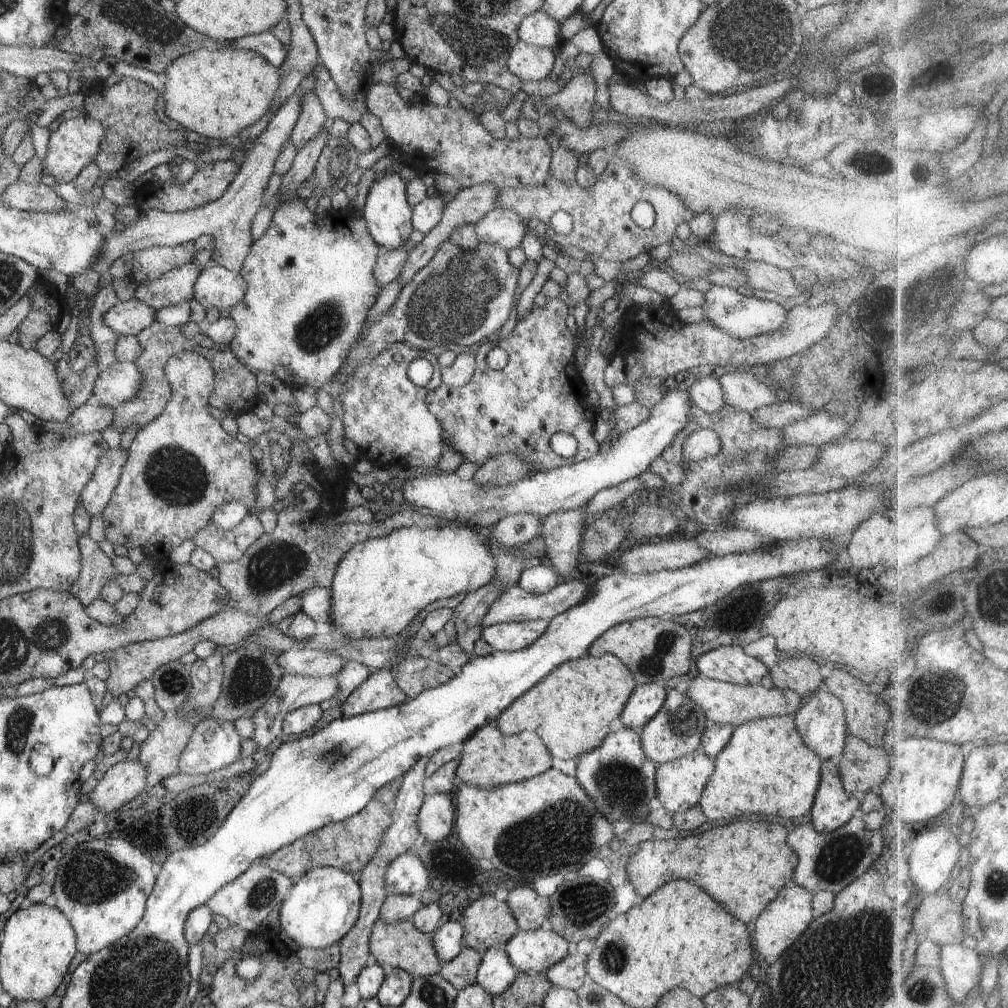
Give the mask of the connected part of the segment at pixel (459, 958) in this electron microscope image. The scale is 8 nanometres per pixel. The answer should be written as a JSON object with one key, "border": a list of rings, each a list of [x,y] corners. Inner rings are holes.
{"border":[[[463,946],[452,960],[441,963],[439,973],[459,991],[476,983],[480,961],[481,954],[477,950]]]}

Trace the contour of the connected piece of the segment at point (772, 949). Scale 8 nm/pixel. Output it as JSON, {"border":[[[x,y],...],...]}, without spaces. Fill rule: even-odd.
{"border":[[[786,885],[776,898],[758,915],[754,921],[754,946],[764,958],[780,956],[788,950],[794,942],[804,934],[810,922],[817,916],[814,913],[812,902],[813,893],[801,886]]]}

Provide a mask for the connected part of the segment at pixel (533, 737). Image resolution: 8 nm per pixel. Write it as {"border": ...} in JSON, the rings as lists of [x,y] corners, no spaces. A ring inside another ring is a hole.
{"border":[[[492,722],[475,730],[462,744],[460,762],[455,776],[462,783],[489,791],[505,784],[522,782],[552,768],[553,756],[546,748],[543,738],[532,731],[504,736]]]}

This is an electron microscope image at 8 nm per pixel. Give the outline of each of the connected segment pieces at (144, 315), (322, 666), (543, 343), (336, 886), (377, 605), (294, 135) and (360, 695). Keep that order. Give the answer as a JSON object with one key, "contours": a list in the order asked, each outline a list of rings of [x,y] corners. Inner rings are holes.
{"contours":[[[[136,298],[118,301],[102,316],[104,324],[122,336],[137,335],[156,321],[155,318],[156,311]]],[[[320,649],[282,651],[277,658],[286,675],[321,677],[335,675],[345,665],[345,660]]],[[[558,297],[547,298],[544,308],[534,305],[526,316],[517,320],[514,330],[506,338],[499,339],[500,336],[497,335],[473,349],[476,368],[468,384],[454,388],[442,384],[426,395],[426,410],[440,421],[446,450],[455,450],[462,455],[464,463],[476,462],[479,467],[492,457],[512,453],[525,463],[529,463],[536,473],[571,465],[592,458],[600,452],[600,444],[592,434],[598,413],[584,398],[588,390],[575,364],[576,334],[570,331],[566,324],[567,316],[570,314],[572,312],[568,304]],[[495,346],[500,346],[509,354],[507,365],[499,371],[491,369],[486,364],[486,355]],[[560,431],[571,434],[578,441],[576,454],[570,458],[558,456],[550,448],[550,438]]],[[[333,866],[316,867],[294,881],[291,893],[281,904],[280,930],[307,949],[321,949],[338,943],[359,917],[361,890],[352,873]]],[[[448,524],[443,527],[430,527],[421,529],[414,525],[413,527],[401,528],[393,530],[384,538],[373,538],[364,542],[355,544],[350,550],[345,551],[344,556],[337,564],[333,581],[331,582],[331,626],[328,624],[326,628],[334,629],[344,637],[353,639],[371,639],[380,637],[393,637],[400,634],[404,629],[409,628],[412,619],[428,604],[441,598],[450,598],[458,593],[466,593],[478,590],[480,587],[488,584],[495,573],[495,562],[490,549],[481,543],[478,539],[478,533],[474,528],[458,527],[456,524]]],[[[314,92],[306,93],[301,102],[300,116],[292,129],[289,140],[299,151],[307,142],[318,136],[318,133],[328,130],[331,121]]],[[[386,665],[371,672],[340,705],[344,716],[353,717],[378,709],[389,709],[407,700],[406,694],[400,690],[392,676],[391,666]]]]}

